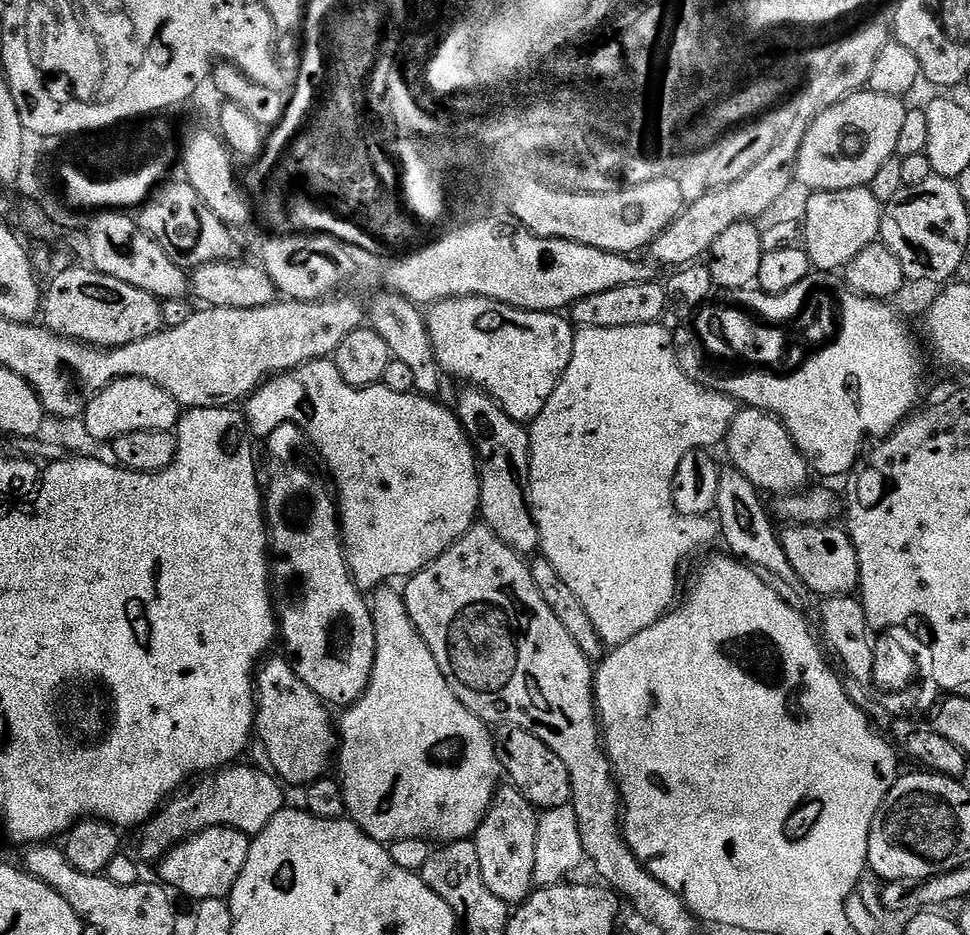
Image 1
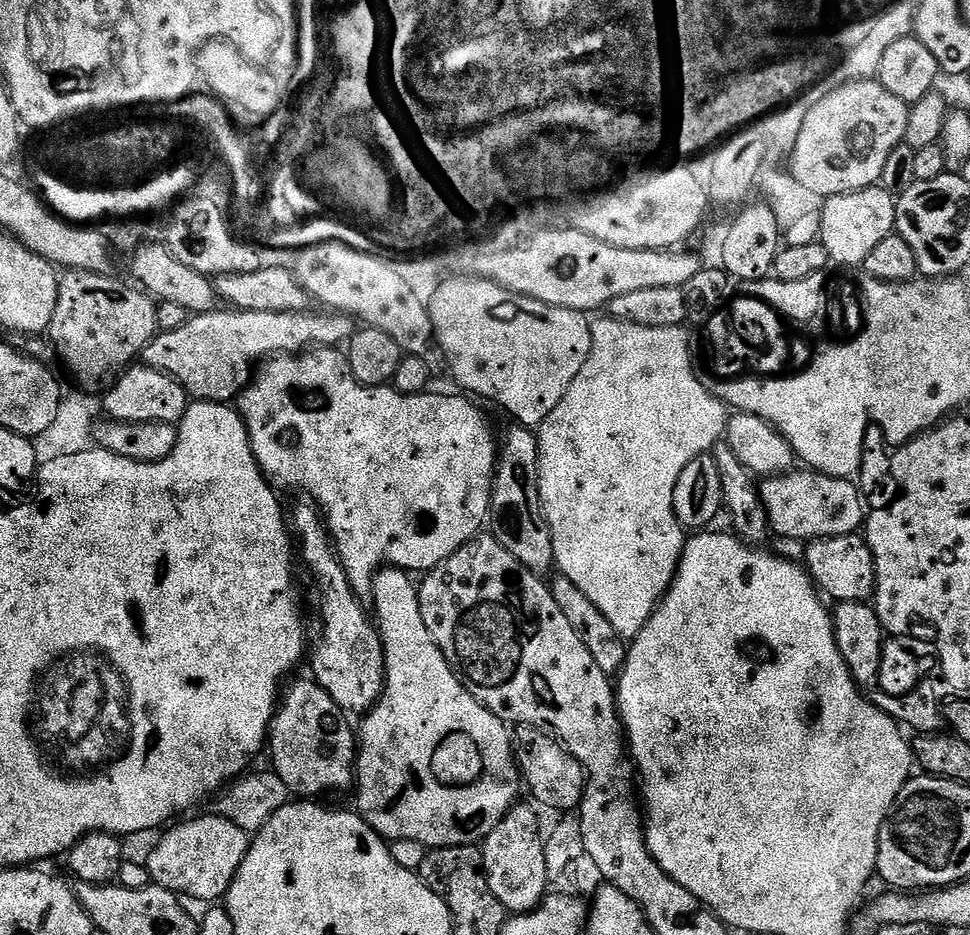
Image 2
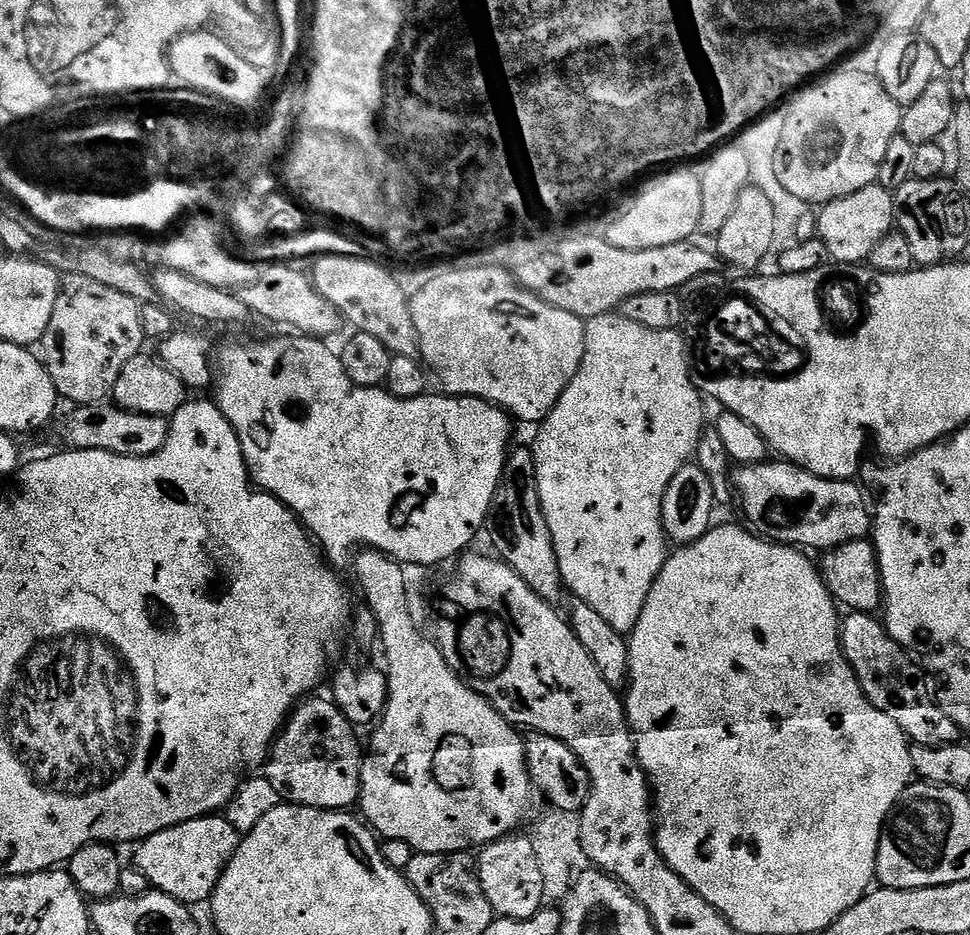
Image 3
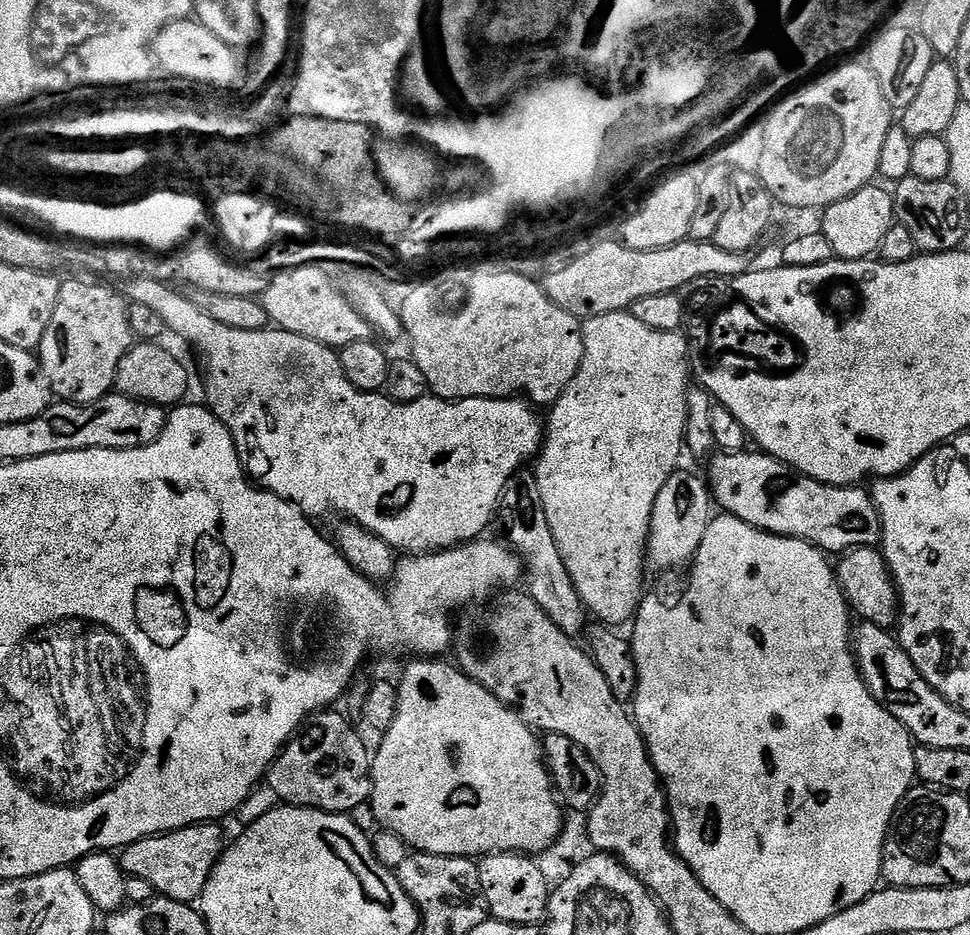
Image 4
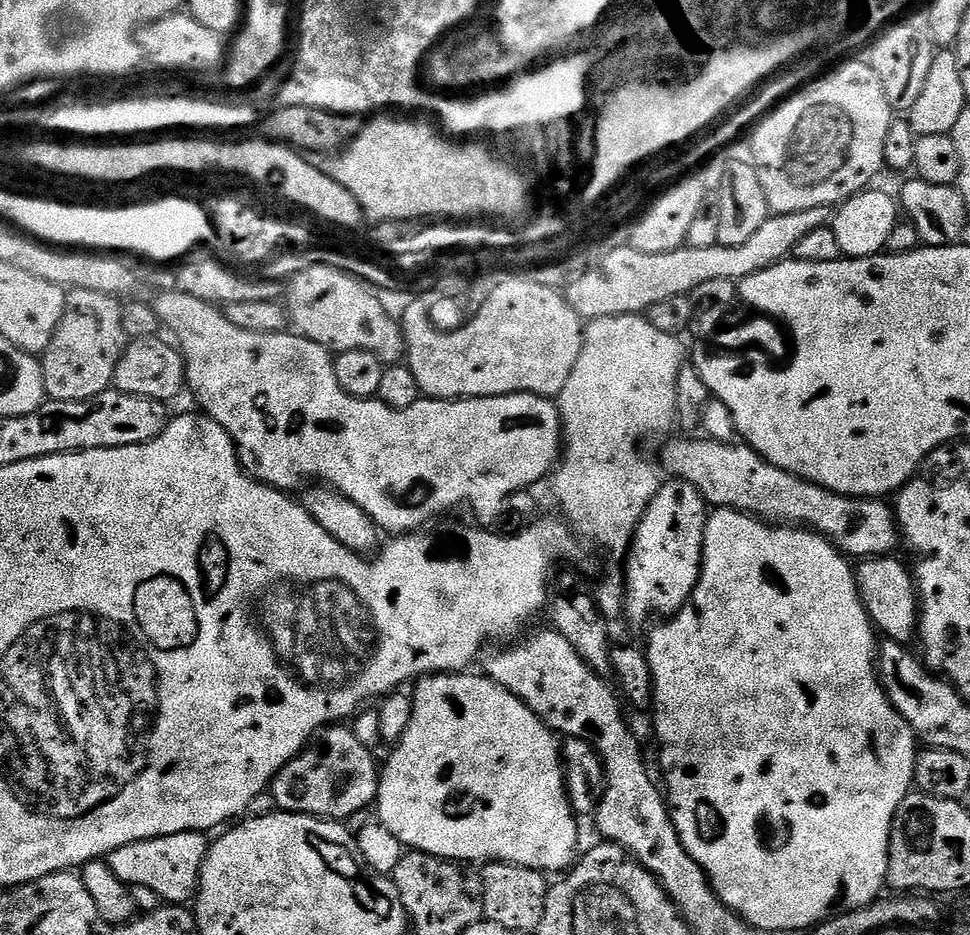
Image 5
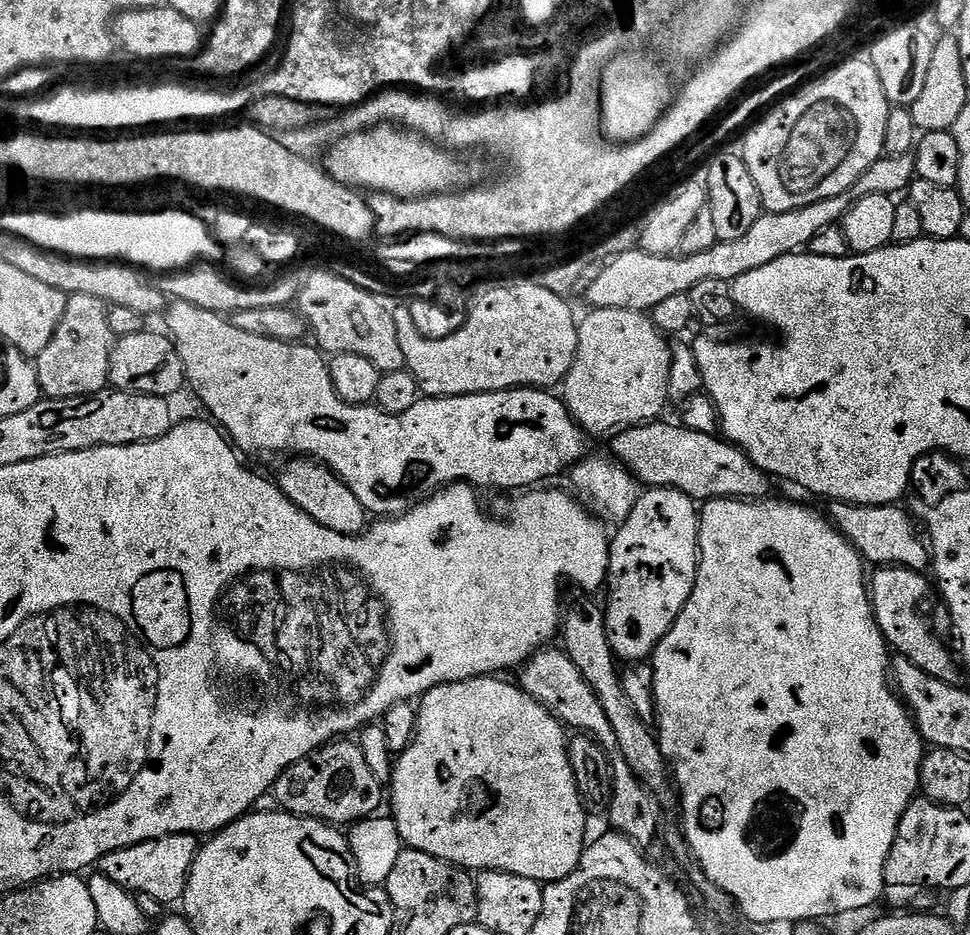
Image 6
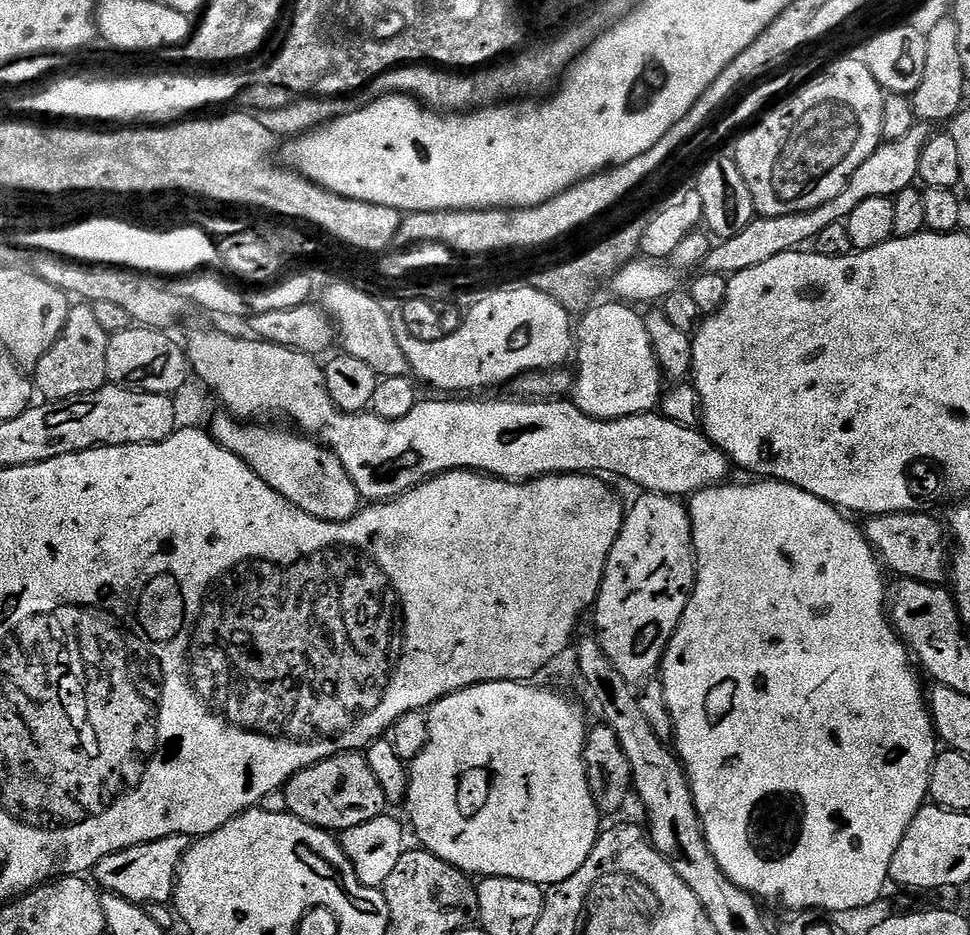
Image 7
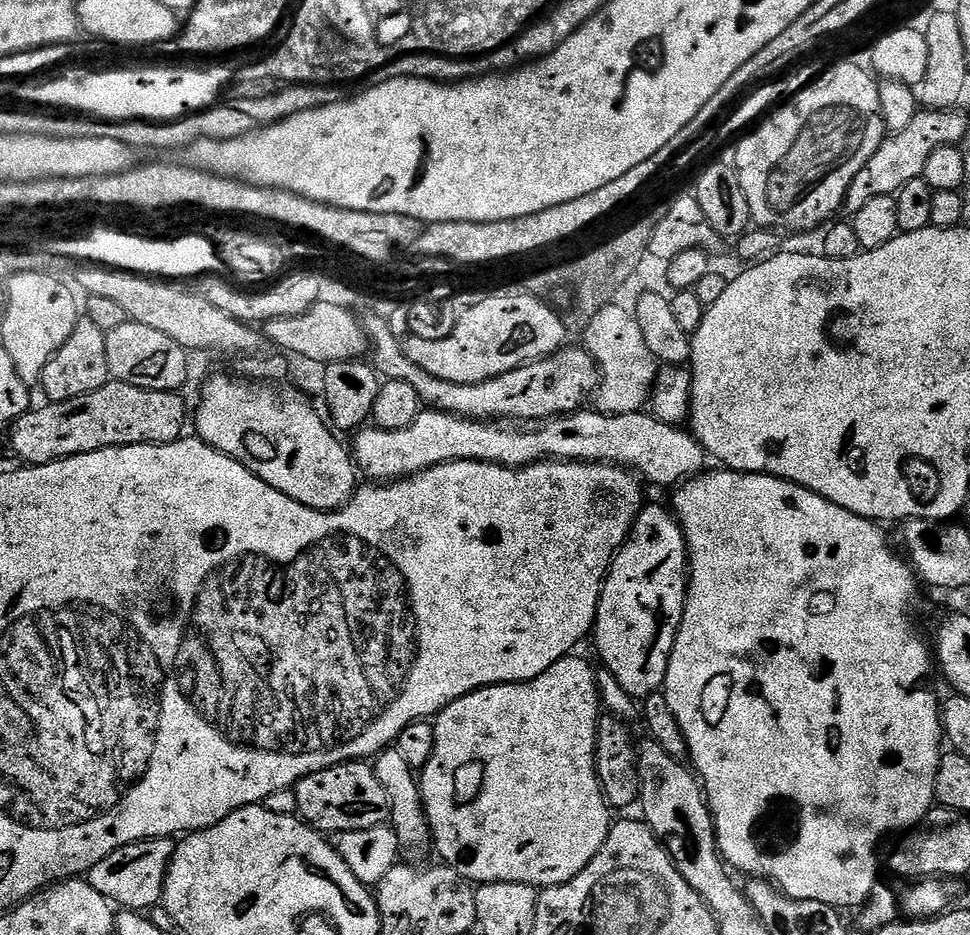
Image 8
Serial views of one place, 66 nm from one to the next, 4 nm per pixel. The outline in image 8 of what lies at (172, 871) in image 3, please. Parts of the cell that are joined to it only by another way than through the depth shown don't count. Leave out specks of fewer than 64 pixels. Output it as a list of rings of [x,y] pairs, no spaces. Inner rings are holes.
[[[168,838],[135,840],[114,850],[114,854],[106,854],[102,862],[98,862],[88,871],[87,882],[113,905],[124,910],[143,913],[161,903],[166,874],[175,849],[176,844]]]

